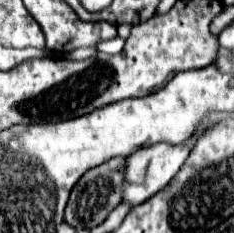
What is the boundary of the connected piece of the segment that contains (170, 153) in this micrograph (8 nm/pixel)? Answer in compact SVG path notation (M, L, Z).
M155 143L151 147L141 147L139 151L131 153L131 157L127 157L127 165L125 165L125 181L123 181L123 193L121 193L123 199L121 201L135 207L143 201L147 201L149 197L153 197L157 191L161 191L175 177L175 173L185 163L189 151L191 149L187 145Z

